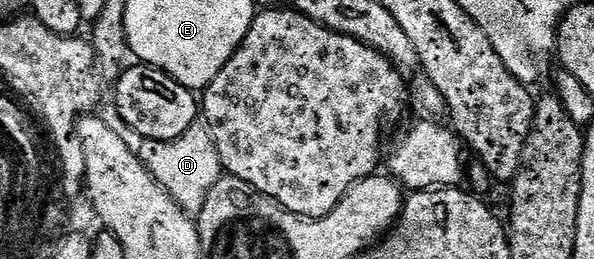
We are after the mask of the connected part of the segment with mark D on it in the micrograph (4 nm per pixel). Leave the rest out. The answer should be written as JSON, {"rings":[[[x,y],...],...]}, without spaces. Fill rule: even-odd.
{"rings":[[[196,122],[177,141],[155,141],[142,139],[137,146],[137,153],[143,164],[155,179],[186,210],[202,209],[208,192],[223,177],[223,165],[220,154],[211,142],[210,131],[206,125]]]}

